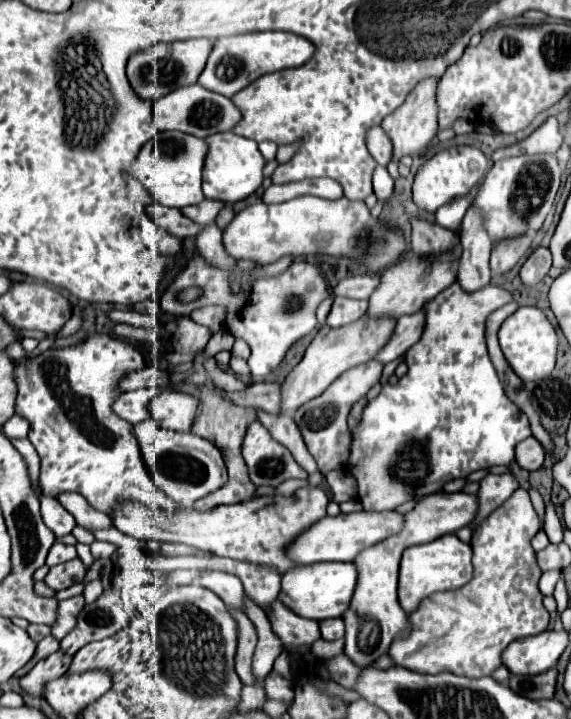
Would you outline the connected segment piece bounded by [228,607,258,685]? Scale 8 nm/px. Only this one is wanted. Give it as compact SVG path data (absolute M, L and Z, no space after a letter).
M228 607L228 611L234 617L236 627L238 627L238 645L236 645L236 663L234 663L234 669L236 669L240 681L244 685L252 685L250 663L252 663L256 641L258 641L256 629L254 629L252 621L248 621L248 617L244 617L244 613L240 613L240 609Z

